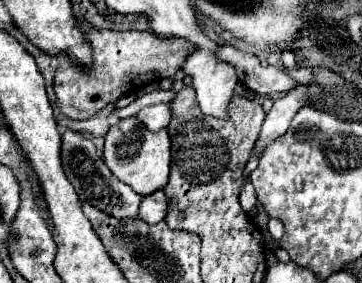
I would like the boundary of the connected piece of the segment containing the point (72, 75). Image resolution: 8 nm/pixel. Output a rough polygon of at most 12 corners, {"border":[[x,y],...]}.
{"border":[[88,27],[92,65],[66,57],[56,105],[88,119],[172,77],[196,51],[152,31]]}

